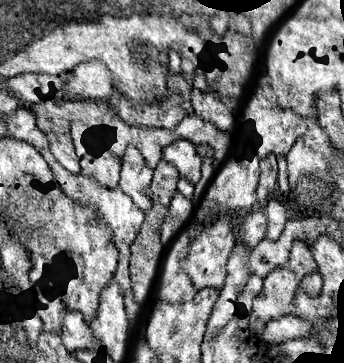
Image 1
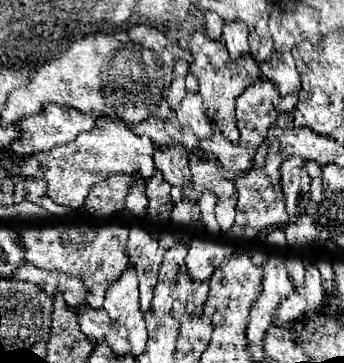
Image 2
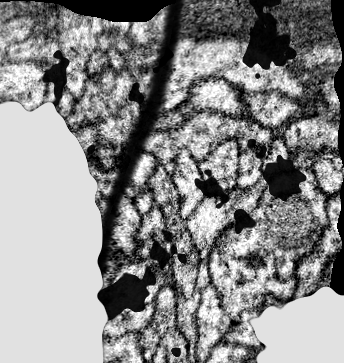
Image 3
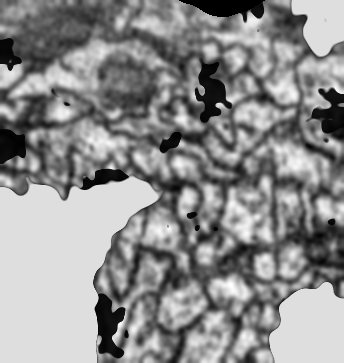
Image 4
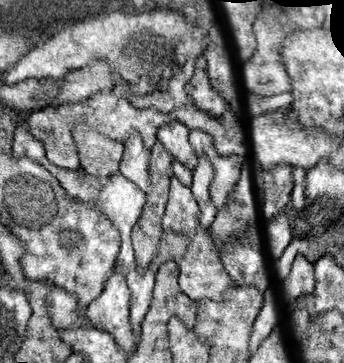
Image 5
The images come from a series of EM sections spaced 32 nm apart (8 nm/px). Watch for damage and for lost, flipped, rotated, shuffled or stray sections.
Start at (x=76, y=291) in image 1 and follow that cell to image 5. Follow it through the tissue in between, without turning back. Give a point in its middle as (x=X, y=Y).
(x=68, y=240)

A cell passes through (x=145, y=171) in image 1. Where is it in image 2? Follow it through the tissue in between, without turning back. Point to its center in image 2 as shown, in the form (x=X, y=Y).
(x=137, y=200)

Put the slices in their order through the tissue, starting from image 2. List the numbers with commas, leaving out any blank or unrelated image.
2, 4, 5, 3, 1

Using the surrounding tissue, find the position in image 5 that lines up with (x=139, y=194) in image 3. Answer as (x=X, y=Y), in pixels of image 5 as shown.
(x=185, y=167)

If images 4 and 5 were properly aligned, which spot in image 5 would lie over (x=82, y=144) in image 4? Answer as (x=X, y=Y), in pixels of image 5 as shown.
(x=99, y=125)

